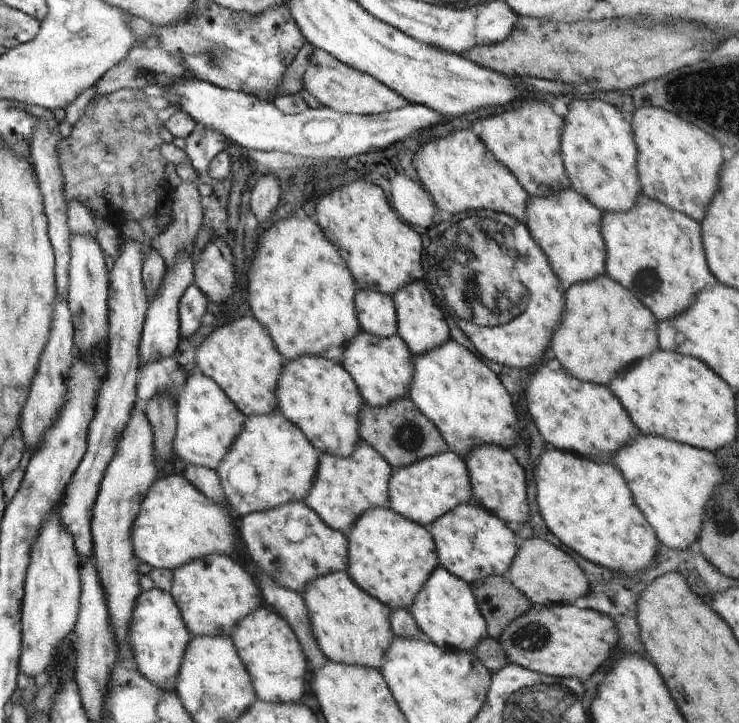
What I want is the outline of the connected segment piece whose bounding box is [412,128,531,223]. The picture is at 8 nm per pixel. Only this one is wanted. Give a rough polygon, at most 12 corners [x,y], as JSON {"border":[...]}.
{"border":[[477,130],[412,162],[444,215],[525,222],[531,196]]}

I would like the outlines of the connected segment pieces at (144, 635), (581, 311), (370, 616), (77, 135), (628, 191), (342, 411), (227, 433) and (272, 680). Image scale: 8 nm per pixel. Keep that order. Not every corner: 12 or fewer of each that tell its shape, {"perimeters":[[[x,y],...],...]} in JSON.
{"perimeters":[[[142,591],[128,636],[133,664],[175,691],[192,634],[172,595]],[[608,274],[565,292],[549,348],[607,385],[659,349],[657,318]],[[344,571],[301,597],[328,660],[381,670],[389,606]],[[138,89],[94,94],[57,144],[67,204],[118,230],[176,181]],[[567,98],[561,155],[580,194],[586,160],[612,178],[587,199],[623,213],[642,185],[631,124],[601,99]],[[324,357],[286,361],[277,408],[322,453],[348,457],[365,401]],[[204,373],[177,398],[174,455],[216,470],[246,416]],[[258,607],[230,636],[267,703],[309,685],[292,627]]]}

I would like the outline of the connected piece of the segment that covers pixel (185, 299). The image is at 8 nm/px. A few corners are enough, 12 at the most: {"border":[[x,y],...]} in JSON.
{"border":[[188,285],[179,300],[180,338],[208,312],[207,296]]}

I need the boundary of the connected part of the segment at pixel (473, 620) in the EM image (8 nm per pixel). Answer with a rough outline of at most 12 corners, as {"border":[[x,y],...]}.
{"border":[[441,565],[408,610],[425,638],[472,652],[489,636],[471,586]]}

